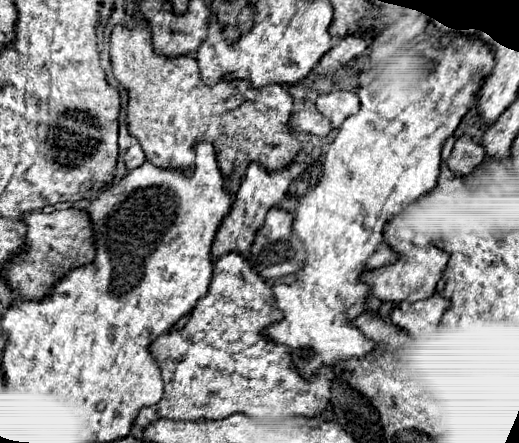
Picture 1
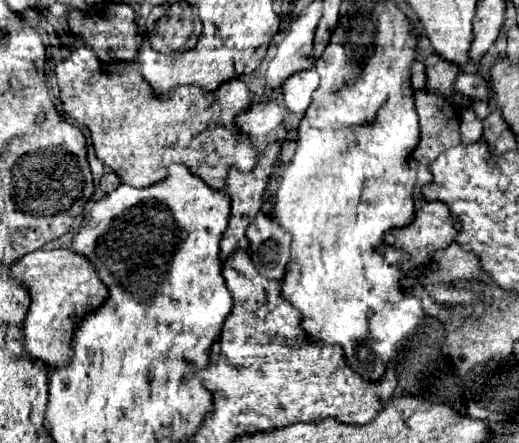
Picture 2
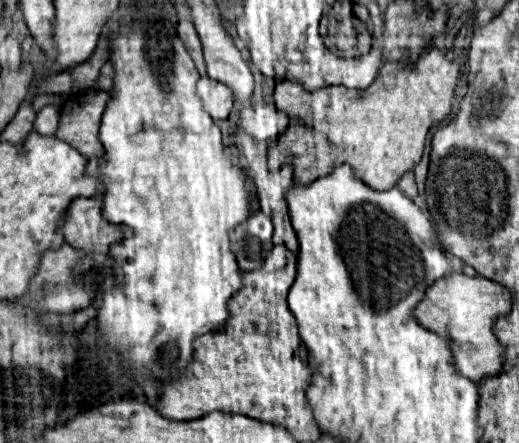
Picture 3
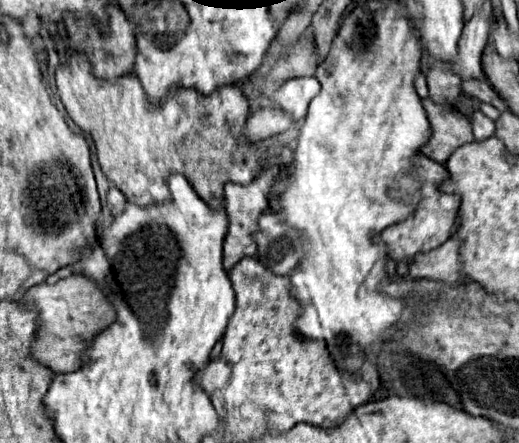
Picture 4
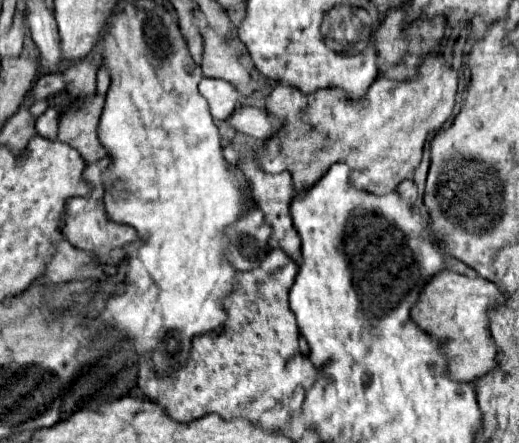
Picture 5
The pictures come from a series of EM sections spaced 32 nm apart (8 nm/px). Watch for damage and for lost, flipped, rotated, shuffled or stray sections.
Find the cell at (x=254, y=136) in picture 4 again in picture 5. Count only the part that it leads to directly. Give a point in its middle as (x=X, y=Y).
(x=255, y=123)

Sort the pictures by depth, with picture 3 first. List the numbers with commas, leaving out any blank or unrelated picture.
3, 2, 5, 4, 1

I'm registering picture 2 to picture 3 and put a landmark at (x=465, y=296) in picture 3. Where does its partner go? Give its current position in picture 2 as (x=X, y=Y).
(x=53, y=269)

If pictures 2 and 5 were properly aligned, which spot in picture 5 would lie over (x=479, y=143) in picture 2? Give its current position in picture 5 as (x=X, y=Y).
(x=36, y=136)

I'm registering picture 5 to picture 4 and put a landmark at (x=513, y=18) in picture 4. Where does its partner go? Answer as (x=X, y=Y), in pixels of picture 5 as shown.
(x=5, y=12)

